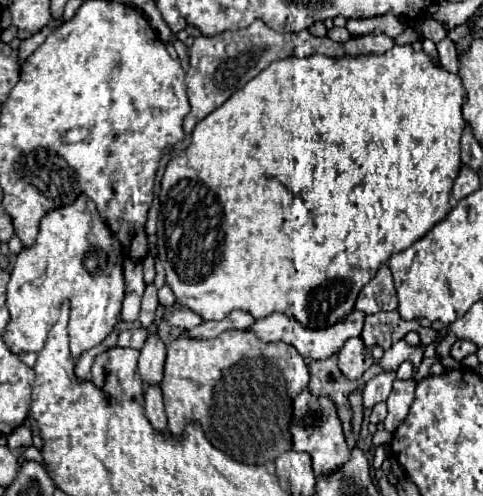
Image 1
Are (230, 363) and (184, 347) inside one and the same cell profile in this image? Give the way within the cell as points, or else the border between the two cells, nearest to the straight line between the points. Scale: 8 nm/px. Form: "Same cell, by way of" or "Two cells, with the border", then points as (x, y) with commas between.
Same cell, by way of (207, 356)

